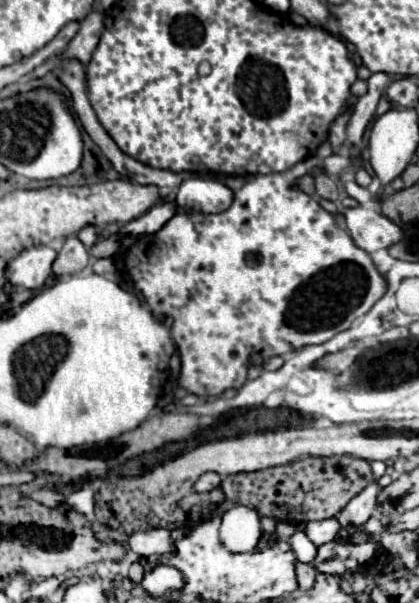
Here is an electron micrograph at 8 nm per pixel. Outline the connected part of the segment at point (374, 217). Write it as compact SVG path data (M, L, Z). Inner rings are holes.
M362 206L356 208L340 208L344 228L350 234L352 242L368 252L382 250L392 246L392 242L400 240L400 228L392 226L388 218L384 218L376 210L366 210Z

